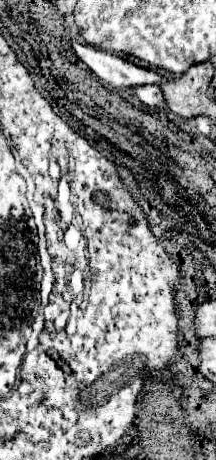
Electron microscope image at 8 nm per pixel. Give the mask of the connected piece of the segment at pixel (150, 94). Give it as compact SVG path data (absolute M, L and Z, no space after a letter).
M135 86L133 92L149 108L155 108L155 106L159 106L159 104L165 102L163 100L163 92L161 92L159 86Z

